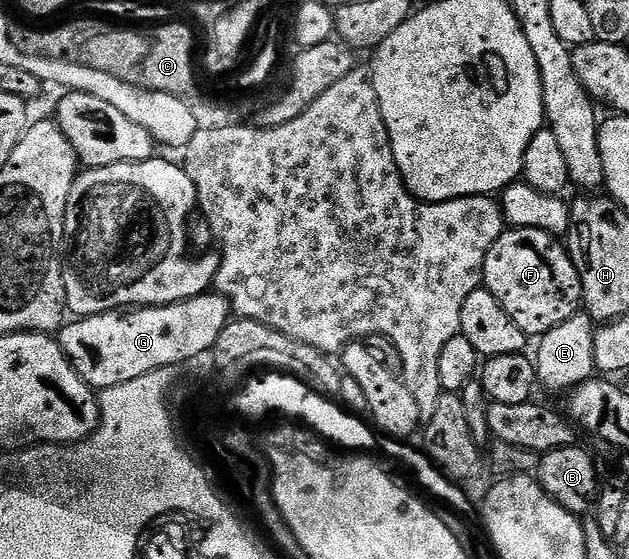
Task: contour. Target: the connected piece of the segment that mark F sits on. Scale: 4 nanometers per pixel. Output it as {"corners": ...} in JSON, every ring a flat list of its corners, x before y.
{"corners":[[539,227,506,228,491,244,483,264,483,286,503,304,503,312,523,328,527,336,551,332,582,309,579,272,566,243]]}

